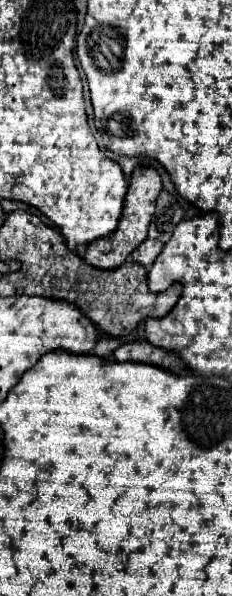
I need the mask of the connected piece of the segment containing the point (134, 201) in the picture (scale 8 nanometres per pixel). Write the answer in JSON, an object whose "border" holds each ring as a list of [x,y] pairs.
{"border":[[[136,166],[134,172],[132,172],[132,176],[130,176],[130,186],[128,186],[128,192],[126,192],[124,210],[122,210],[122,218],[120,218],[118,228],[108,238],[94,240],[92,244],[86,246],[86,252],[84,252],[86,262],[90,262],[96,268],[104,268],[104,270],[112,270],[112,268],[124,264],[126,258],[134,252],[134,248],[140,242],[146,240],[148,224],[150,224],[150,218],[154,214],[156,198],[160,194],[160,190],[162,190],[162,178],[160,178],[160,174],[152,166]]]}

